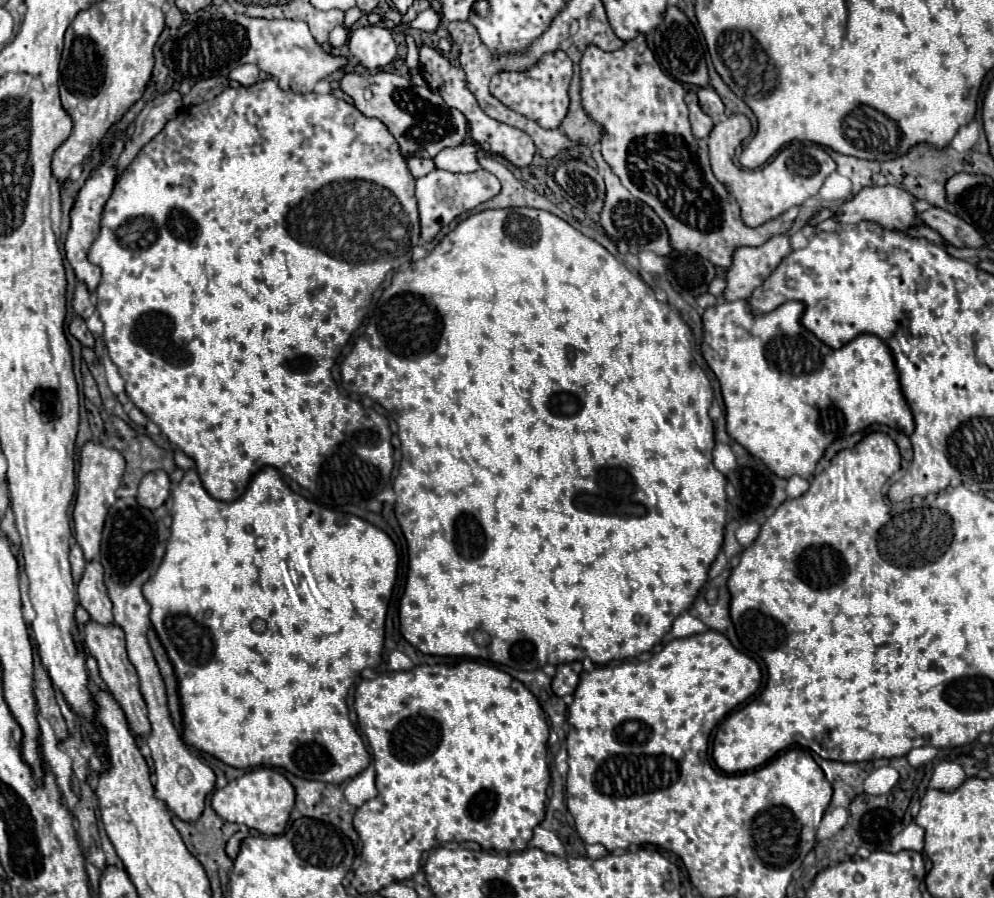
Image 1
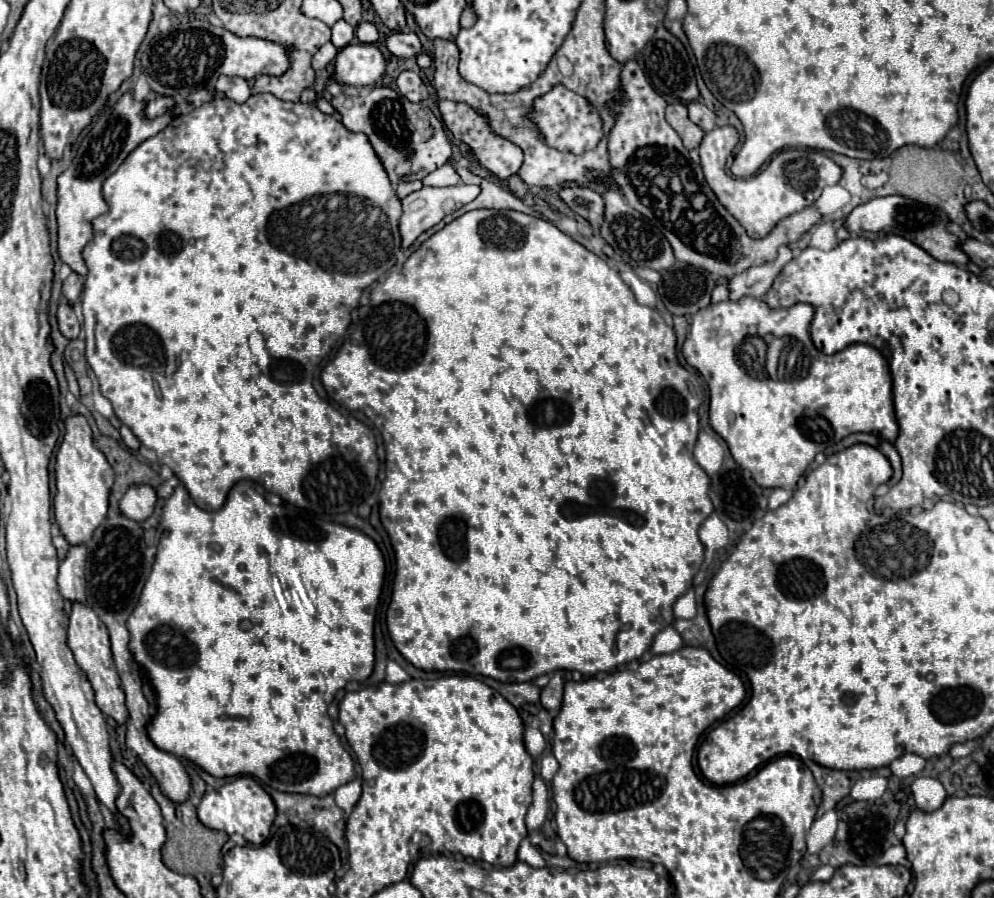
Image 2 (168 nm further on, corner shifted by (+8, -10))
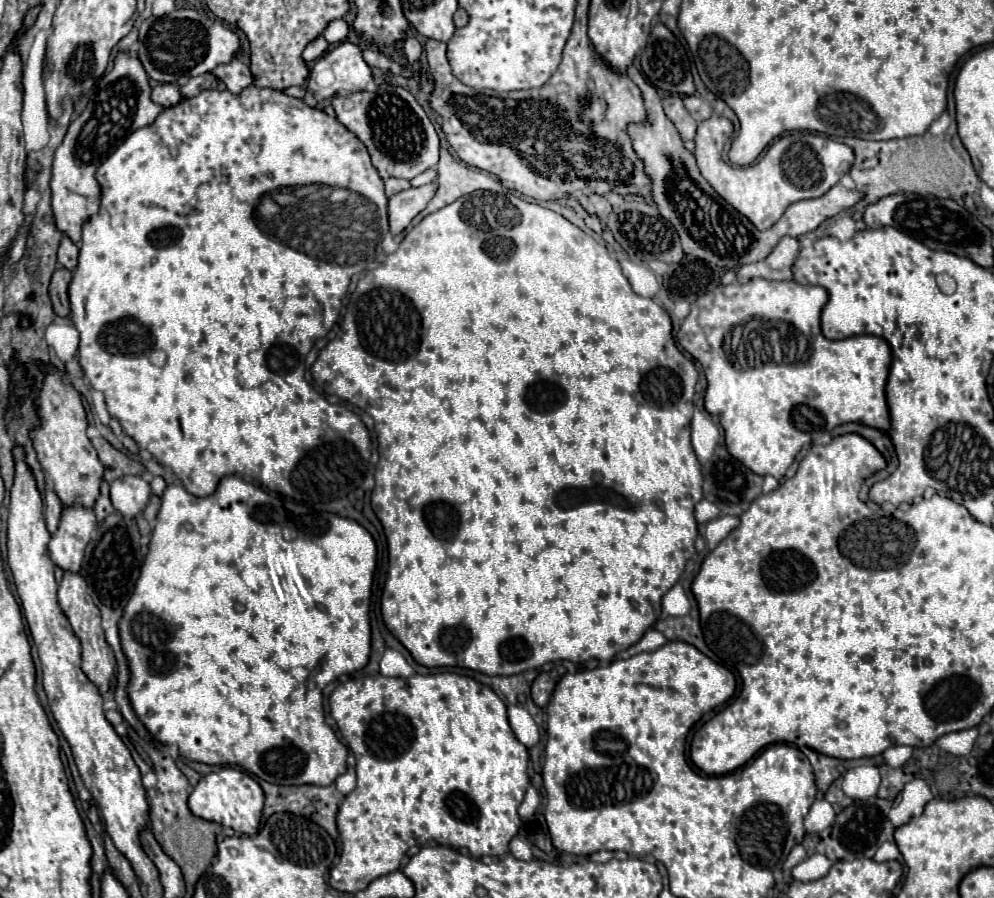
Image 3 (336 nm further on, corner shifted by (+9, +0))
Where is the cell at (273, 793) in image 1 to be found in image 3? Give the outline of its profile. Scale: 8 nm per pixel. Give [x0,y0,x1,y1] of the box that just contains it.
[188,767,264,835]

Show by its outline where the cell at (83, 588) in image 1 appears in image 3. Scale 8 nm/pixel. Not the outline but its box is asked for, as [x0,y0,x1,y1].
[48,505,96,571]

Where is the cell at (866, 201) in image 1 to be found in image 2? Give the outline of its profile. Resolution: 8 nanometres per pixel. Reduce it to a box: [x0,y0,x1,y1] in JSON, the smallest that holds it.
[843,195,969,267]

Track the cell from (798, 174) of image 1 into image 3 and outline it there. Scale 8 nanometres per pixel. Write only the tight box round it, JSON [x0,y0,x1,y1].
[694,115,854,231]

